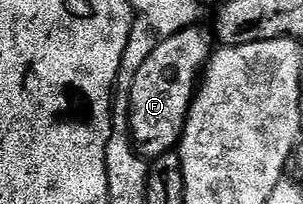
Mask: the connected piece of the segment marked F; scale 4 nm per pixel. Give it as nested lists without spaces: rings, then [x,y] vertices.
[[[191,27],[171,37],[165,37],[148,55],[148,60],[136,71],[130,92],[130,140],[139,157],[153,159],[171,152],[182,140],[186,116],[200,84],[200,74],[212,52],[211,38]]]

